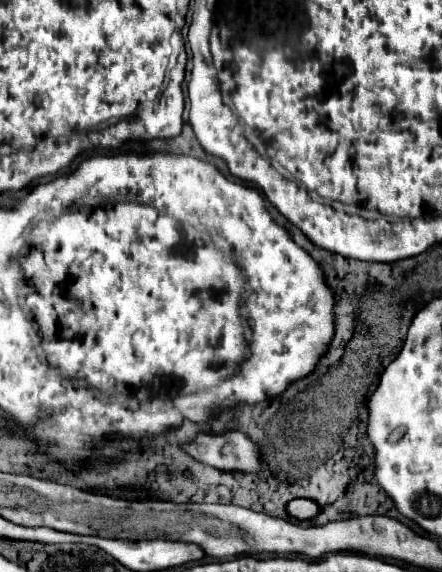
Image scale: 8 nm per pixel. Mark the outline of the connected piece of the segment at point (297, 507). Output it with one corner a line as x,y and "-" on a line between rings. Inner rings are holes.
291,500
287,504
287,510
291,516
299,518
299,520
309,520
309,518
315,518
319,514
319,504
315,504
313,500

